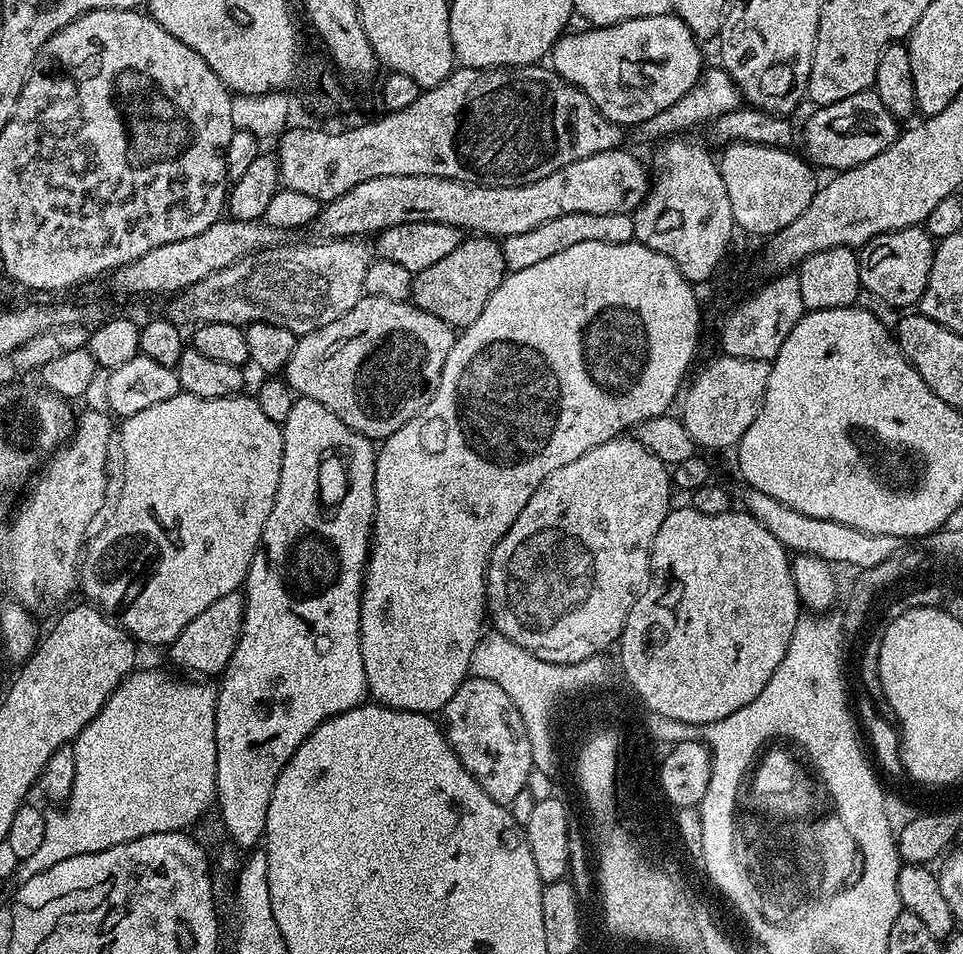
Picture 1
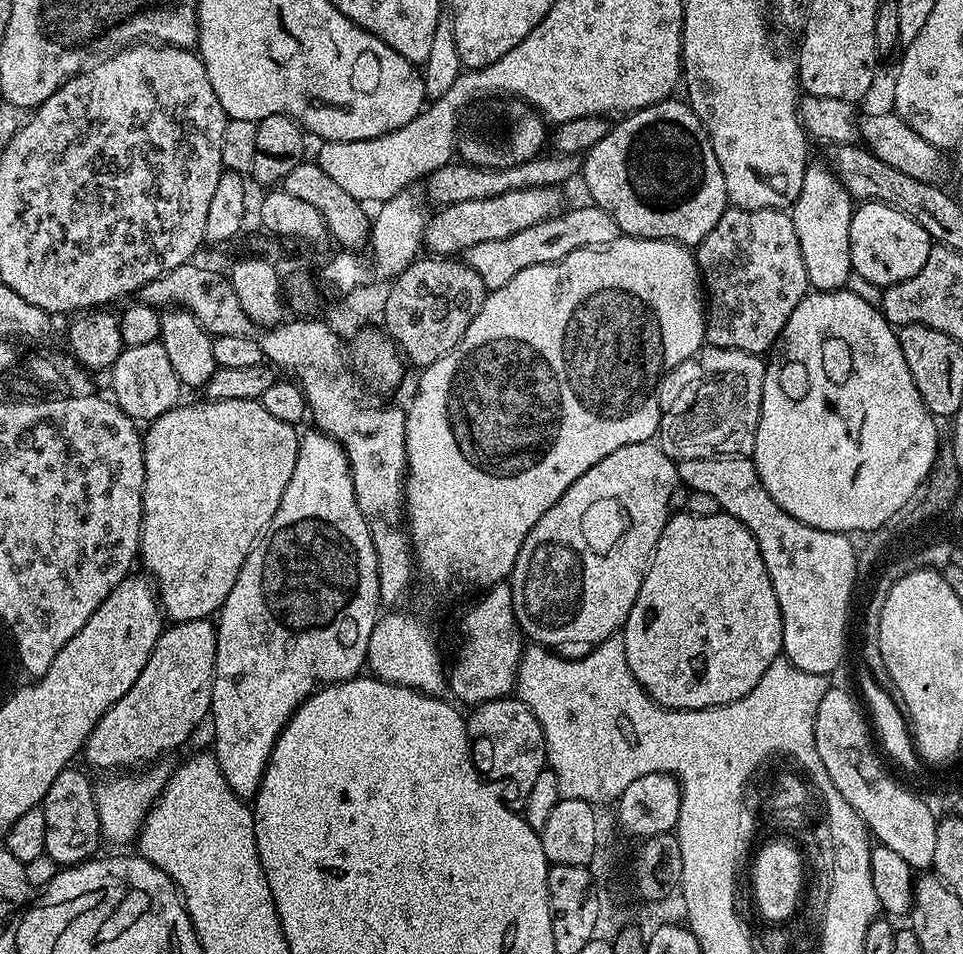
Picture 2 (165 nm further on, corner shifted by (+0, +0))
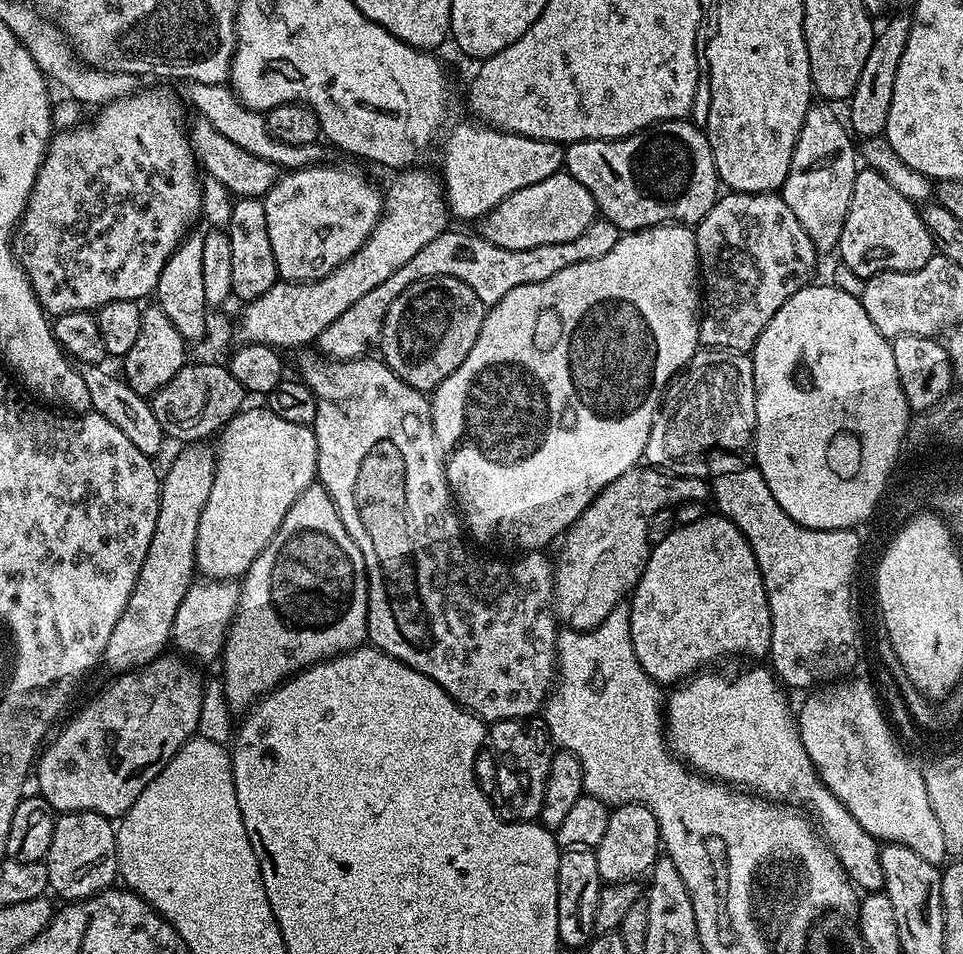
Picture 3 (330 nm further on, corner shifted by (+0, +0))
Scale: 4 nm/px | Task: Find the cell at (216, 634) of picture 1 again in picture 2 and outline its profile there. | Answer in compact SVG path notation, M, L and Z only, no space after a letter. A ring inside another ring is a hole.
M211 619L181 620L168 627L161 631L146 666L142 666L142 674L138 674L138 682L134 682L134 686L130 686L130 690L126 690L126 694L122 694L122 698L118 698L118 702L114 702L114 706L106 710L106 714L102 714L102 718L88 735L82 756L94 767L136 770L141 766L151 765L164 758L167 752L174 751L179 744L186 743L188 735L203 720L205 723L206 717L211 713L212 679L216 676L216 624Z

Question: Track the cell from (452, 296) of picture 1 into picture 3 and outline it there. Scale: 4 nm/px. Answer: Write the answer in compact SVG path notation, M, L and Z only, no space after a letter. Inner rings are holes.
M439 276L414 282L402 290L402 294L390 302L390 310L386 310L379 355L406 386L431 393L466 362L466 354L470 354L474 342L478 342L485 311L486 306L478 294L474 294L466 282L458 282L458 278Z

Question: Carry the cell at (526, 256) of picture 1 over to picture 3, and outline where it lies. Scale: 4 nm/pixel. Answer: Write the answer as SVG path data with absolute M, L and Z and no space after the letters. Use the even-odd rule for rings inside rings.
M603 218L596 219L590 226L586 226L586 230L582 230L582 234L578 234L578 238L574 238L570 242L558 242L548 246L534 246L530 250L502 250L502 246L494 246L494 242L486 242L479 234L472 236L468 232L453 232L447 230L438 234L436 238L431 239L422 247L418 254L408 262L403 263L390 278L369 290L362 298L358 299L352 306L342 311L342 314L335 318L330 326L322 330L322 334L314 341L319 355L330 360L358 360L369 355L368 352L377 347L382 334L382 326L386 318L386 310L390 310L390 302L394 302L394 298L398 298L398 294L402 294L402 290L406 290L414 282L425 280L426 278L438 278L445 276L446 278L458 278L458 282L466 282L466 286L470 286L470 290L474 290L474 294L478 294L478 298L485 306L491 306L502 302L502 298L506 298L506 294L510 294L510 290L514 290L514 286L526 286L530 282L546 282L546 278L550 278L550 274L558 274L558 270L566 270L566 266L574 266L578 262L590 262L594 258L602 258L602 254L610 254L610 250L614 250L614 246L621 238L621 231L614 226L614 222Z

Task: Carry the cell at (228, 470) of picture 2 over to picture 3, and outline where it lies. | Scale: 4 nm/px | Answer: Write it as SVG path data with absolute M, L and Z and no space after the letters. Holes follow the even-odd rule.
M266 406L260 408L245 407L243 410L233 416L229 424L224 425L219 433L218 441L220 445L215 445L216 454L216 473L214 474L214 486L210 490L210 498L206 502L206 506L200 515L200 525L198 526L198 542L196 543L196 570L201 577L210 580L236 580L243 577L248 571L249 566L254 562L254 558L258 558L258 554L262 554L262 550L270 542L270 538L274 538L274 534L278 530L278 526L282 526L282 518L286 518L286 510L290 510L290 506L294 506L294 502L298 498L298 494L302 494L302 490L306 490L316 480L316 463L318 462L318 442L316 435L312 433L311 427L298 422L286 422L283 418L278 418L278 414L274 414Z

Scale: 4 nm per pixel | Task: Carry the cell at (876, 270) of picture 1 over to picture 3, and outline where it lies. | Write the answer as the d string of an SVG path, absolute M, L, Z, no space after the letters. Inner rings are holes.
M861 167L854 178L854 194L842 226L838 256L843 264L867 278L879 272L918 270L930 262L933 254L932 235L926 230L921 209L894 190L878 171Z

